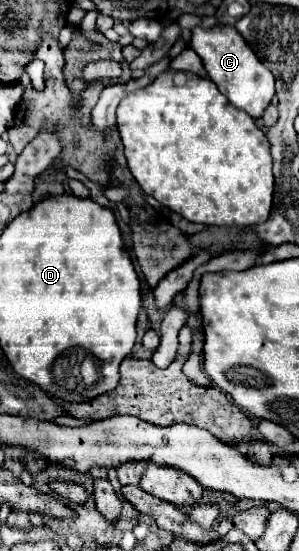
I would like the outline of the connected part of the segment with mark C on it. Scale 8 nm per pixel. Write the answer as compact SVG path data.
M234 26L194 28L190 48L202 58L208 78L218 86L218 90L236 108L248 112L256 122L260 122L266 106L274 96L274 76L264 64L260 64L260 60L256 60L256 54L248 48L240 32L236 32Z

